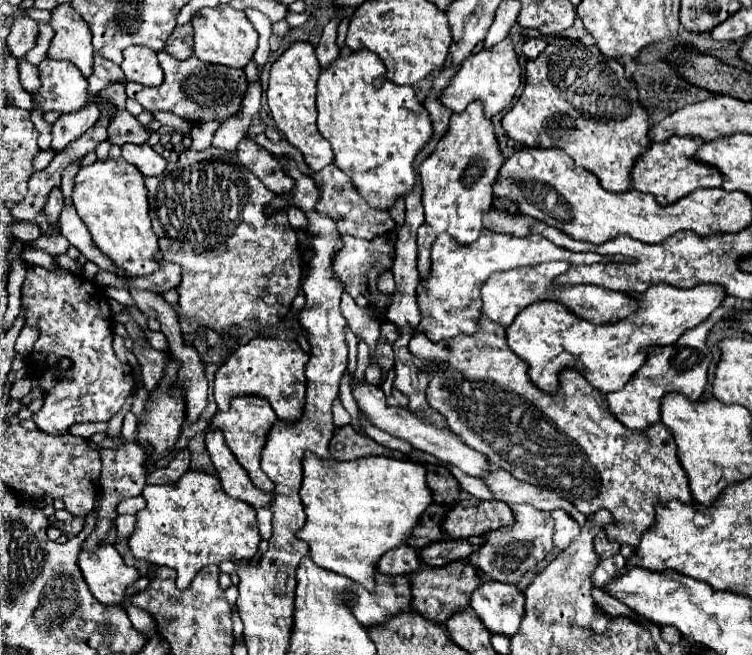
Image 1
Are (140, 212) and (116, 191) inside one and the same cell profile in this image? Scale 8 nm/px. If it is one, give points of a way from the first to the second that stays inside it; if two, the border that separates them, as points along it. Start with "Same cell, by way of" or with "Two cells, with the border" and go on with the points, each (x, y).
Same cell, by way of (134, 195)

